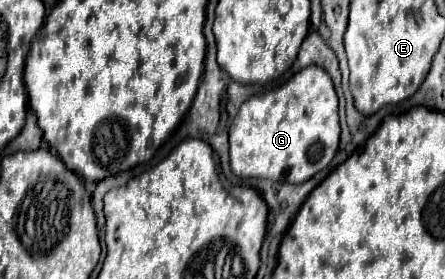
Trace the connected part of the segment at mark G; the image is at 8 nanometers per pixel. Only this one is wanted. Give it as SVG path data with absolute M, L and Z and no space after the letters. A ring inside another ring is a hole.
M310 65L296 73L286 85L268 91L264 95L250 97L240 113L232 121L230 133L230 169L238 177L260 177L278 183L304 183L312 179L318 171L328 167L332 161L340 139L340 123L338 123L338 95L334 91L332 79L318 65Z

